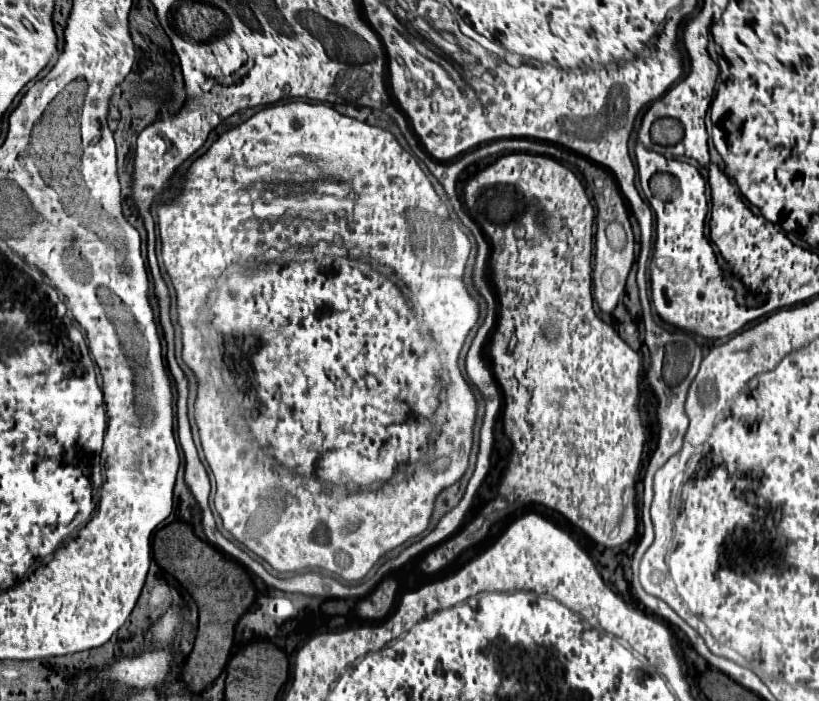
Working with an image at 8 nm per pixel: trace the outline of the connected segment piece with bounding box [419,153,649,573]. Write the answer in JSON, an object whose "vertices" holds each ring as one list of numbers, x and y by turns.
{"vertices":[[509,153,481,169,465,183,463,203,469,217,489,237,491,283,497,297,505,295,505,303,509,303,507,295,525,299,525,307,519,309,519,313,527,315,523,323,517,317,509,317,503,309,499,314,500,319,507,319,507,328,514,328,519,342,512,352,516,368,501,371,503,375,513,375,511,381,507,377,503,383,505,387,501,389,505,393,503,429,511,441,511,453,499,479,495,499,487,503,487,507,461,531,433,547,419,567,425,573,435,573,449,565,463,549,481,541,489,527,513,509,515,501,538,503,545,507,551,505,553,511,559,511,595,543,606,548,630,542,637,534,635,484,643,445,649,435,639,411,642,357,615,333,609,323,599,319,593,309,591,258,595,211,585,188,571,169,551,157]]}

